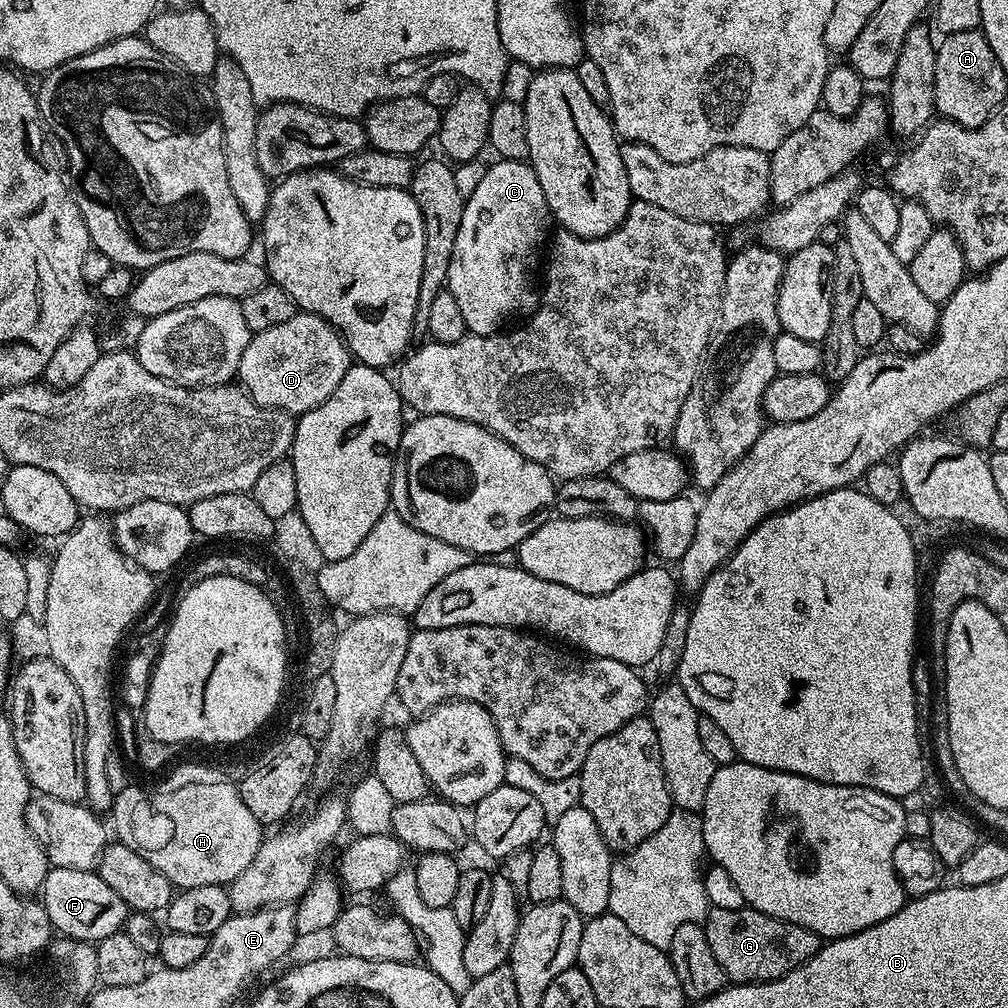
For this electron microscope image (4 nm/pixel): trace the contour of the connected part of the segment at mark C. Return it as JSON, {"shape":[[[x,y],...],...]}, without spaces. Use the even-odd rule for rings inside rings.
{"shape":[[[497,159],[495,163],[481,174],[472,193],[467,193],[462,210],[462,226],[458,226],[458,239],[454,241],[454,258],[450,258],[446,285],[447,291],[454,294],[469,333],[473,336],[495,336],[516,311],[523,314],[536,311],[538,273],[542,268],[542,253],[550,240],[546,194],[542,194],[542,182],[538,182],[538,174],[534,174],[531,164],[522,160],[502,159]]]}

